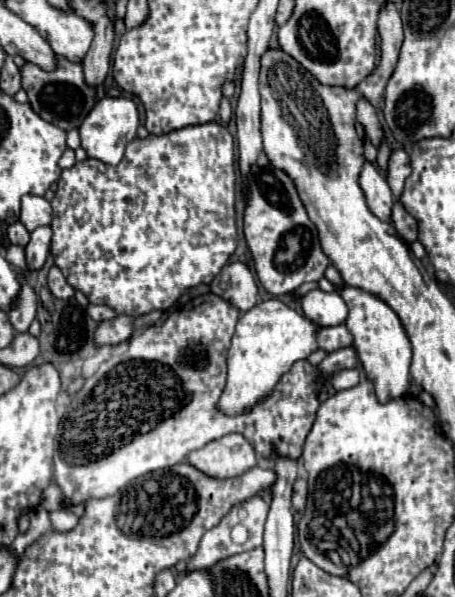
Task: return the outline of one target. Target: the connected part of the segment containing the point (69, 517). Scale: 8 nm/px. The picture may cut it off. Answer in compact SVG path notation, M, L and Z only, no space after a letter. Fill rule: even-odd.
M58 509L58 511L50 513L50 521L56 531L68 531L78 523L78 517L68 509Z

